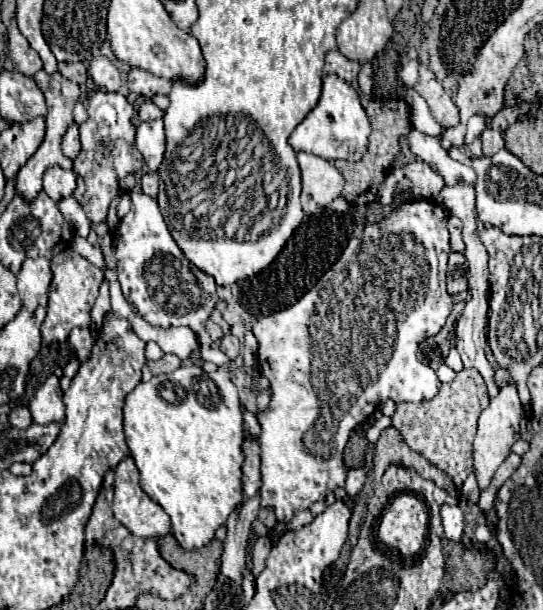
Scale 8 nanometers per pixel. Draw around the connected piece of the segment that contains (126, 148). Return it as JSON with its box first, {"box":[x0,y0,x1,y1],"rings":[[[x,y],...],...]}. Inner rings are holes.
{"box":[74,92,144,224],"rings":[[[96,92],[88,104],[88,120],[80,126],[80,142],[82,152],[74,160],[74,172],[84,180],[86,194],[84,194],[84,212],[92,224],[106,222],[110,202],[120,194],[118,182],[134,172],[138,174],[144,158],[134,146],[136,126],[132,118],[136,116],[136,108],[126,100],[126,96],[114,92]]]}

